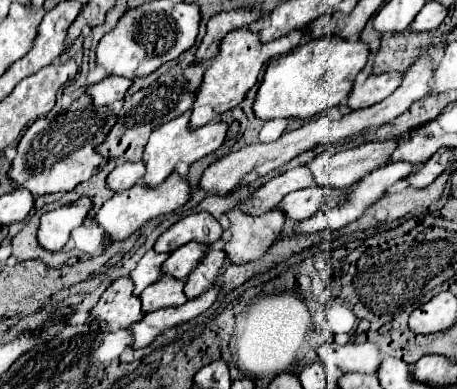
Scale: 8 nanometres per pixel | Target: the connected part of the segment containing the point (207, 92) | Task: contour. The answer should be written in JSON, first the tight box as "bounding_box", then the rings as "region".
{"bounding_box":[190,27,304,129],"region":[[[246,27],[228,33],[226,39],[222,39],[222,43],[220,43],[218,55],[210,61],[198,91],[194,91],[194,105],[192,105],[190,127],[198,129],[198,127],[214,121],[218,115],[222,115],[222,113],[230,111],[232,107],[236,107],[244,99],[248,89],[258,81],[258,73],[260,73],[262,65],[266,61],[270,61],[270,57],[286,55],[292,47],[298,45],[302,35],[304,35],[304,31],[292,31],[290,35],[280,37],[276,41],[260,43],[260,35],[252,33]]]}

